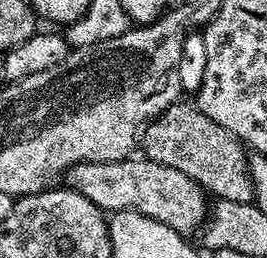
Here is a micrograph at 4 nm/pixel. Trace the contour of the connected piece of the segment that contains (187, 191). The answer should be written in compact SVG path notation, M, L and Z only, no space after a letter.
M129 157L105 163L79 163L64 172L62 179L67 190L82 193L86 201L94 201L101 211L115 213L118 211L137 211L154 221L162 221L179 235L192 237L203 228L210 214L210 199L203 187L170 169L170 165L158 165L147 157Z

